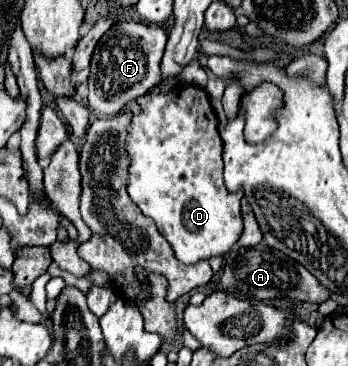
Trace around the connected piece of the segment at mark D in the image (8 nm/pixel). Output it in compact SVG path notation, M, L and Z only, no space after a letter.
M178 84L168 92L150 92L136 100L140 114L132 116L126 140L126 152L130 158L126 190L132 202L154 220L158 232L168 240L174 256L184 264L208 260L212 256L224 256L236 244L242 234L240 200L244 192L228 192L222 178L222 140L218 134L218 120L210 104L208 92L202 86Z

